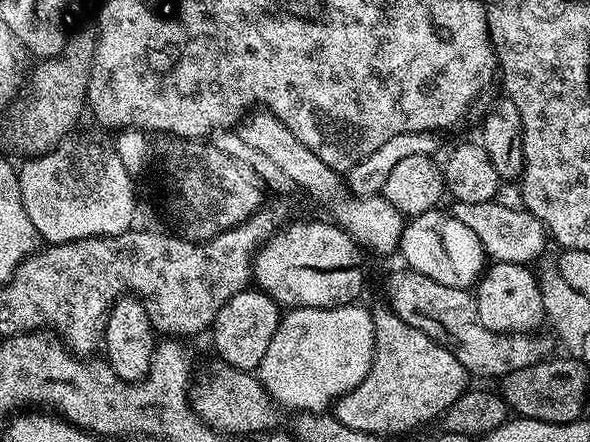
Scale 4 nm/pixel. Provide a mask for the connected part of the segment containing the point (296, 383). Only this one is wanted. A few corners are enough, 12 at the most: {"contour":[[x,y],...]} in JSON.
{"contour":[[366,306],[297,307],[261,357],[280,408],[323,413],[369,373]]}

